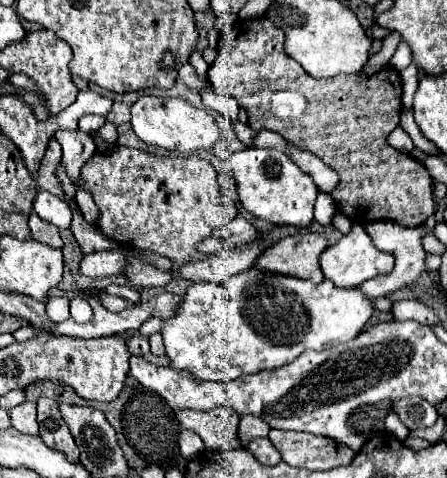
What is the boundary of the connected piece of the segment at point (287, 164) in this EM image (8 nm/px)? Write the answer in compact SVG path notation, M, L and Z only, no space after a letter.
M243 148L229 158L229 168L237 182L237 192L243 208L249 210L255 218L301 228L311 224L313 204L319 188L309 174L305 174L287 158L287 154L277 148Z

